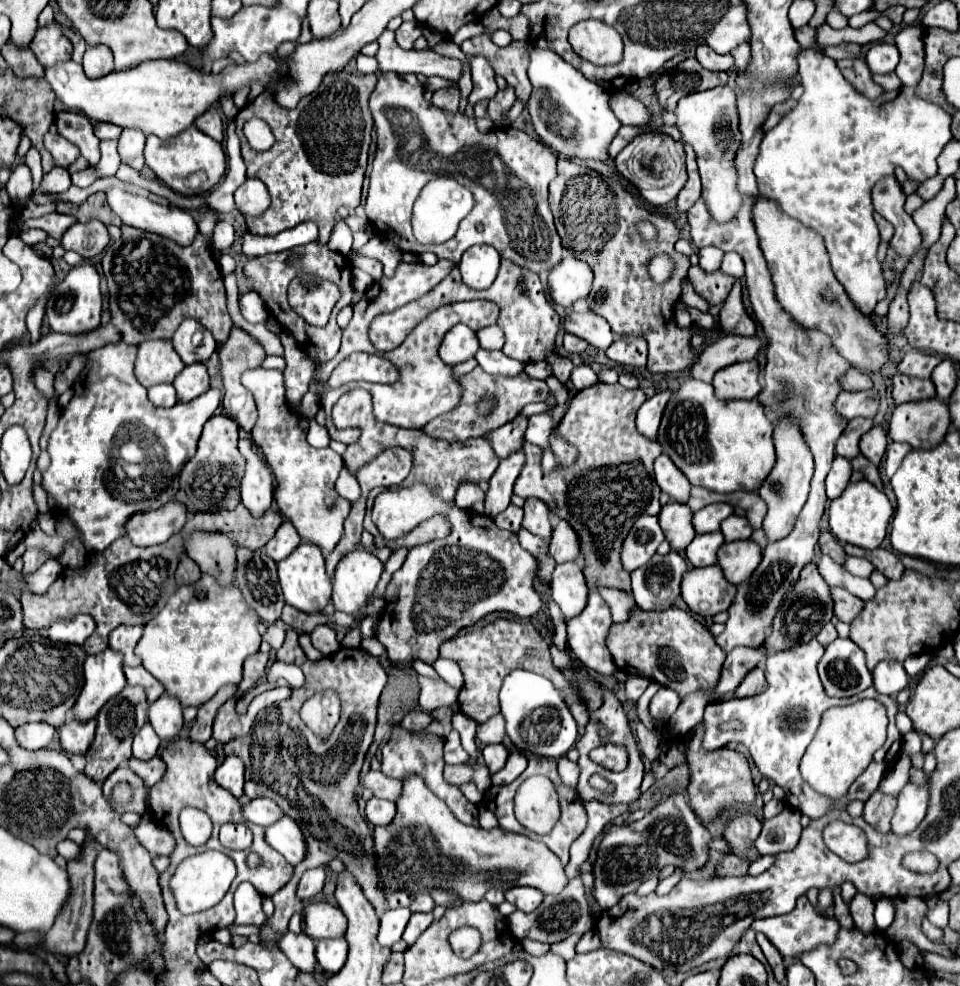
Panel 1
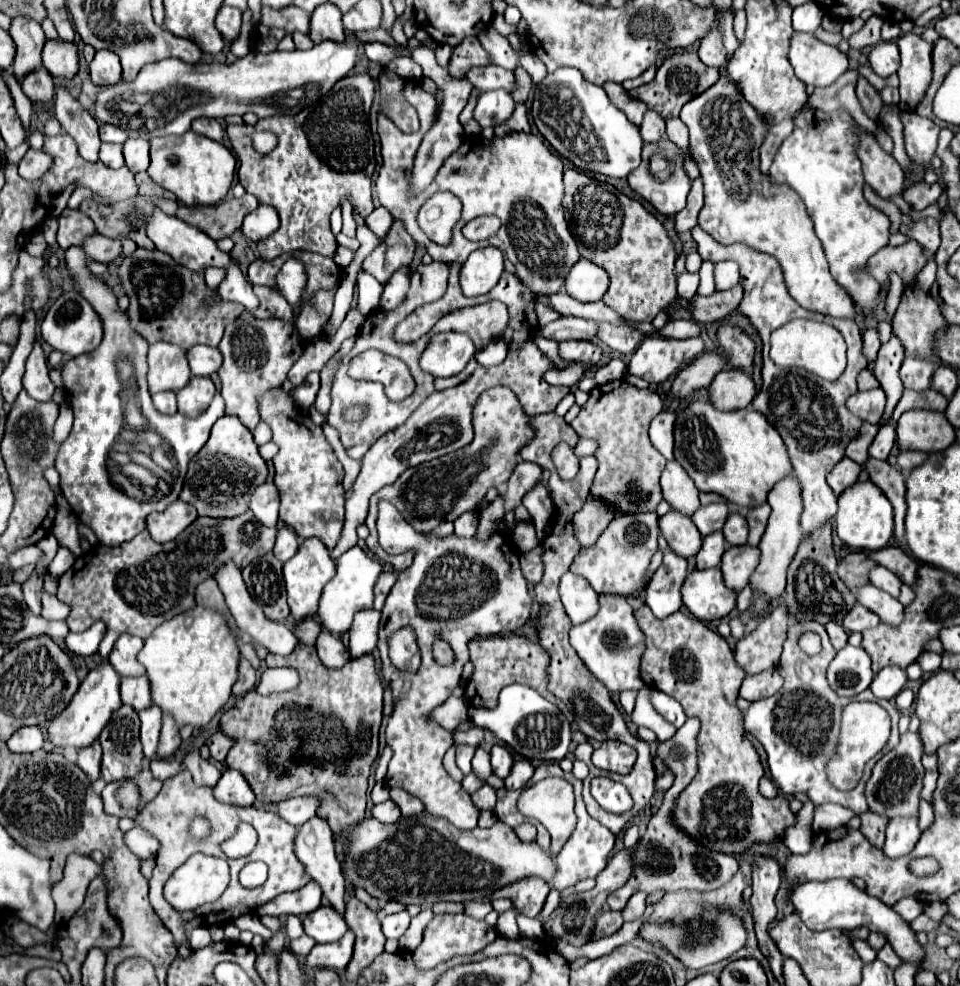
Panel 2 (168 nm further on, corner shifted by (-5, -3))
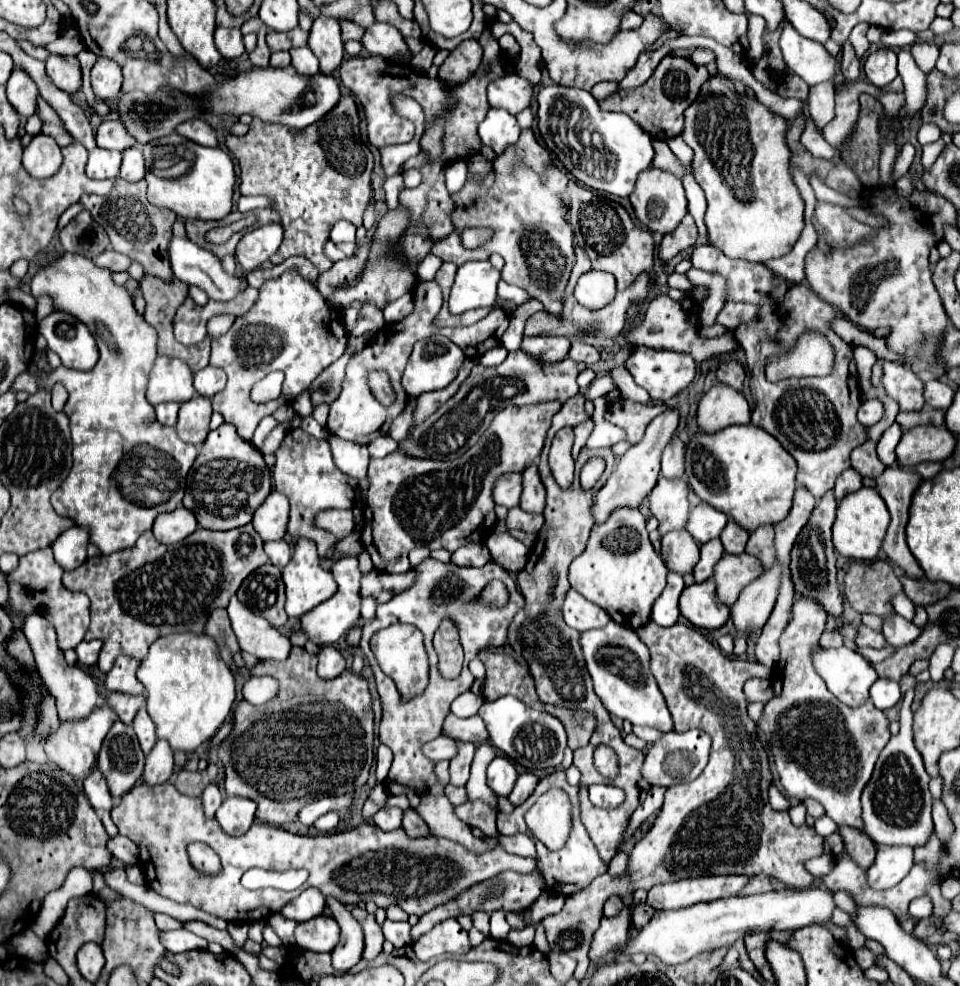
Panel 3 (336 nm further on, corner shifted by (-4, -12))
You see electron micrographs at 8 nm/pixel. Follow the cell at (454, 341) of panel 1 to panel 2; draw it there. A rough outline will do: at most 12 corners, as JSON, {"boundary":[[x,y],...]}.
{"boundary":[[463,332],[435,334],[421,368],[435,378],[459,374],[475,356]]}

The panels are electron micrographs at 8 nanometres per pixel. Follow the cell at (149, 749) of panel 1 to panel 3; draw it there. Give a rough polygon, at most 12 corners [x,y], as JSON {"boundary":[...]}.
{"boundary":[[146,707],[136,713],[132,727],[142,751],[156,743],[154,723]]}

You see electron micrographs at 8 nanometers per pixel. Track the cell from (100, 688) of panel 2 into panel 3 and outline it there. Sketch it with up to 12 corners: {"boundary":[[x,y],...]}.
{"boundary":[[96,707],[46,737],[48,761],[74,781],[94,771],[116,715]]}

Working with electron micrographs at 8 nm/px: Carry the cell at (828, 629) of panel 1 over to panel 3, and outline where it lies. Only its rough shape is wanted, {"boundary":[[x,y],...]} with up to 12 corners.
{"boundary":[[824,631],[820,637],[822,647],[842,647],[838,631]]}

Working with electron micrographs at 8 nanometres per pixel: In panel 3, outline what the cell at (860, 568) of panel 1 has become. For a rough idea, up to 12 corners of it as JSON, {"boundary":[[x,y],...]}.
{"boundary":[[904,593],[892,599],[898,615],[914,619],[916,609]]}

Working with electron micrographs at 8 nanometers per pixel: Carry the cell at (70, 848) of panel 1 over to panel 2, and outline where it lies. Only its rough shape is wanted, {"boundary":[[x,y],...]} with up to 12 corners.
{"boundary":[[71,854],[53,886],[55,920],[65,924],[81,908],[89,882],[103,868]]}

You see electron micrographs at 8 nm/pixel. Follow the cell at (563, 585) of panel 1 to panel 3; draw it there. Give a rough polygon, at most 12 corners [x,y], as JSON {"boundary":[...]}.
{"boundary":[[574,589],[566,593],[564,621],[580,633],[604,627],[610,615]]}

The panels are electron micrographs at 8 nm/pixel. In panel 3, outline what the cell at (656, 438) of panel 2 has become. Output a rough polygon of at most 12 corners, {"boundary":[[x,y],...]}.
{"boundary":[[678,437],[664,449],[662,475],[680,479],[684,475],[684,449]]}

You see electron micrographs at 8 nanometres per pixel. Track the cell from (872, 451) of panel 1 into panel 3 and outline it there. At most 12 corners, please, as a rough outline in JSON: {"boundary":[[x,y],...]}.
{"boundary":[[898,423],[882,433],[878,457],[886,467],[896,461],[902,427]]}

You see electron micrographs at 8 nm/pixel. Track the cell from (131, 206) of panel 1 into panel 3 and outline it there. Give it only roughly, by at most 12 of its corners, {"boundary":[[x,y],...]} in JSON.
{"boundary":[[172,237],[174,277],[230,301],[238,279],[220,259],[188,239]]}

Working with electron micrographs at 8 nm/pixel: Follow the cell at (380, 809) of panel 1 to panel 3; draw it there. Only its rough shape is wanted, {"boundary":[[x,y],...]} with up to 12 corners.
{"boundary":[[382,807],[372,819],[384,831],[402,827],[402,809]]}

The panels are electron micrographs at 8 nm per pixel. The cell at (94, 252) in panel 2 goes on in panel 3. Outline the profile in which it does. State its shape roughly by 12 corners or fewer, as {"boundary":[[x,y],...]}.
{"boundary":[[106,249],[94,259],[108,271],[126,271],[132,261]]}

